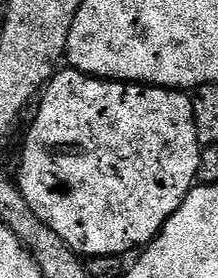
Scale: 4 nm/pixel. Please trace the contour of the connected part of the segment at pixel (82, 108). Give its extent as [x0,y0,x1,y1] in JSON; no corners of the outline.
[18,69,201,257]

